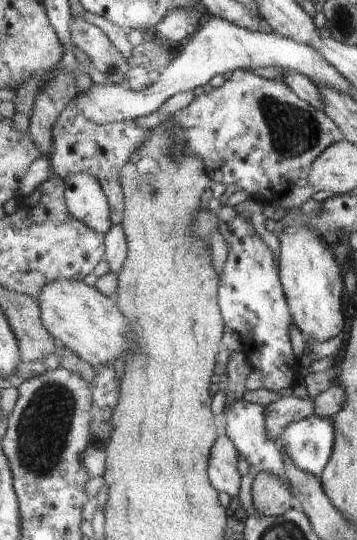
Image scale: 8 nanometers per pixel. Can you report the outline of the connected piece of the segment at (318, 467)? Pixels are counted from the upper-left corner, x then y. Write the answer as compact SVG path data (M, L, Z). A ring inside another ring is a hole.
M320 414L292 422L278 439L290 459L310 475L324 476L334 455L336 430L334 421Z

